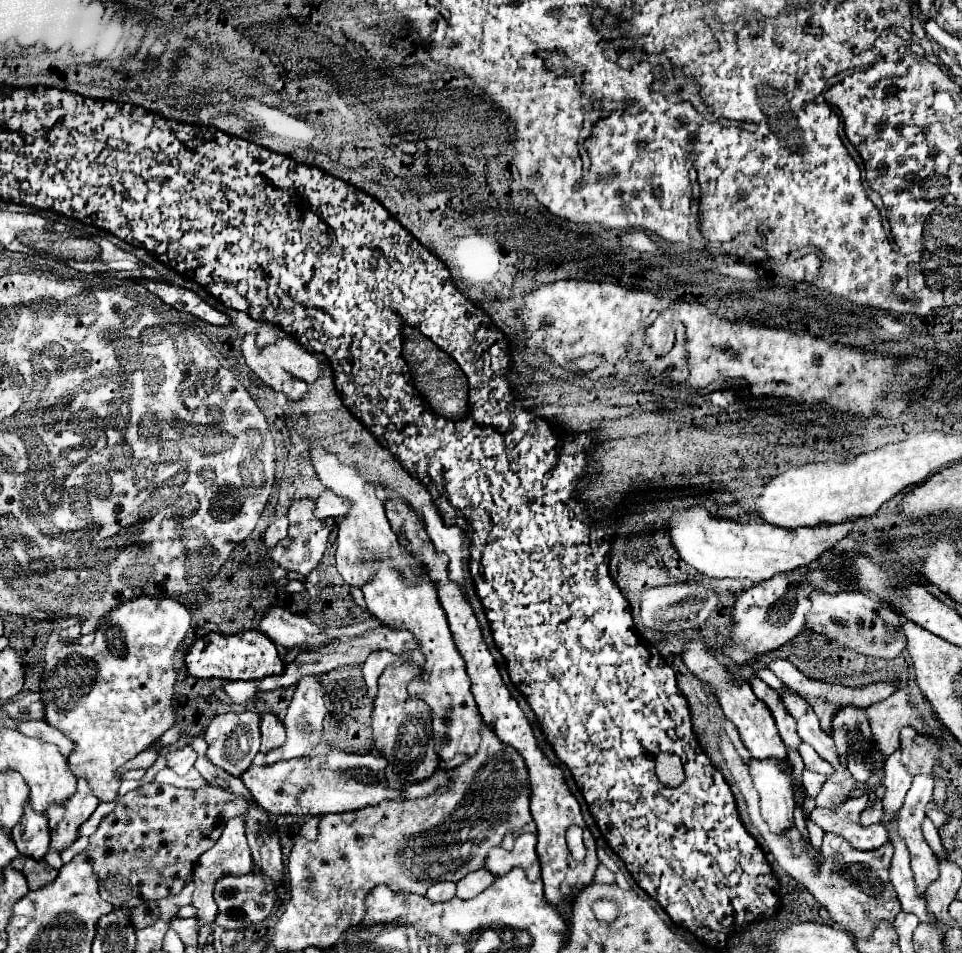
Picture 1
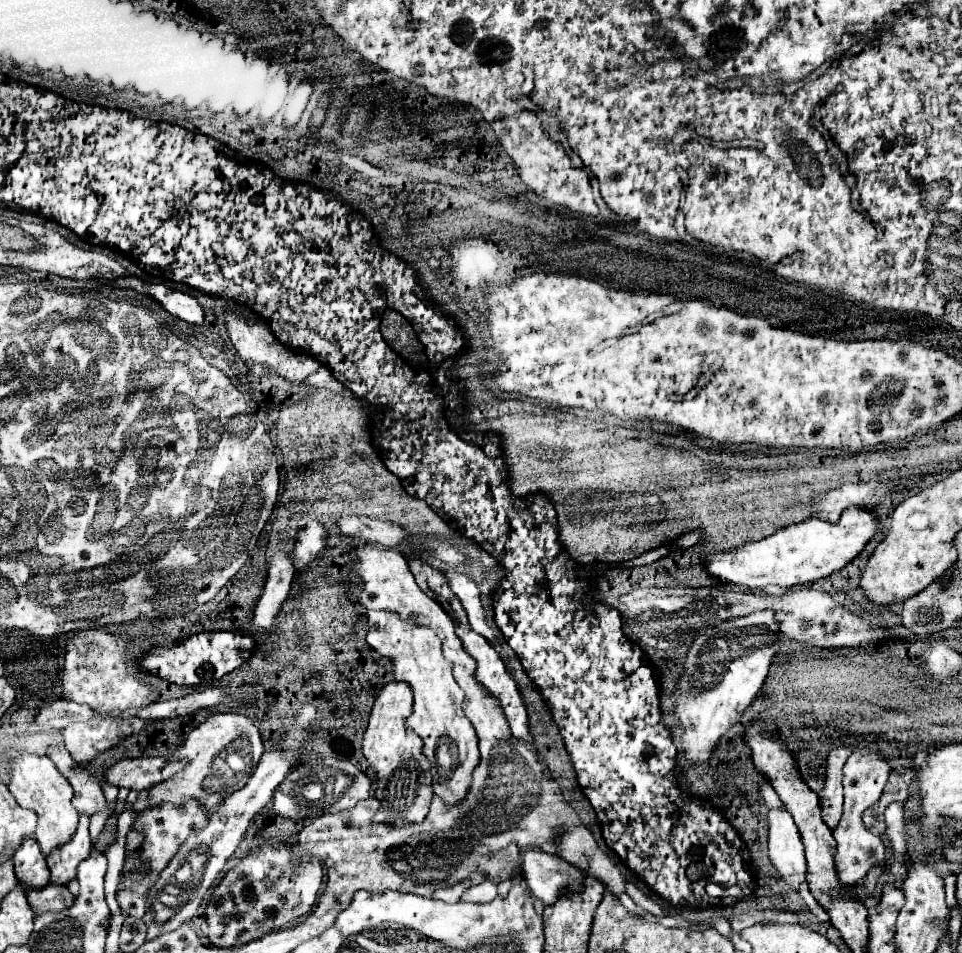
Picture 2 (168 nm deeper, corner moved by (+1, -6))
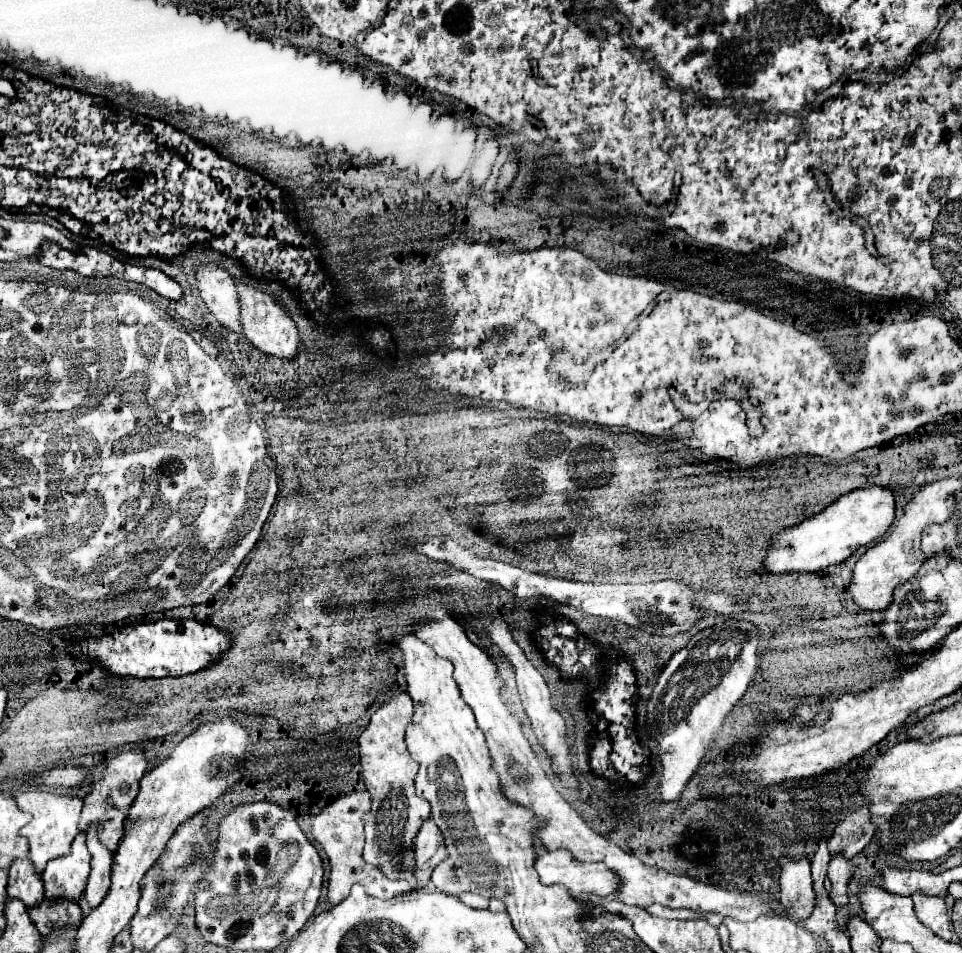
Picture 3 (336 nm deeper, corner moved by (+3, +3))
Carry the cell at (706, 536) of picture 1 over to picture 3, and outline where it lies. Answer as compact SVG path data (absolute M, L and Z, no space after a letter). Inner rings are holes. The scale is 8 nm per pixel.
M866 486L852 490L830 504L824 512L804 520L798 526L786 528L772 538L772 550L766 556L764 568L772 574L784 572L824 572L828 566L850 558L860 546L866 546L892 526L896 518L896 504L890 488Z

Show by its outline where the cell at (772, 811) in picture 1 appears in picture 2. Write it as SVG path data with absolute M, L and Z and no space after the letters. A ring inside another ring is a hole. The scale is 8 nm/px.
M768 809L768 823L770 861L784 881L798 891L798 885L806 877L806 857L798 827L794 827L794 819L786 809Z

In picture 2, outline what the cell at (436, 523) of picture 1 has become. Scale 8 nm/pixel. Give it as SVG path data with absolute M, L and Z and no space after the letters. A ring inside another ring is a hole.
M452 567L448 573L448 585L454 591L454 595L460 599L462 607L468 613L468 621L472 625L472 629L476 633L482 633L482 637L486 637L492 645L496 645L496 635L494 631L486 625L484 621L484 609L480 605L480 589L478 585L460 569L460 567Z

